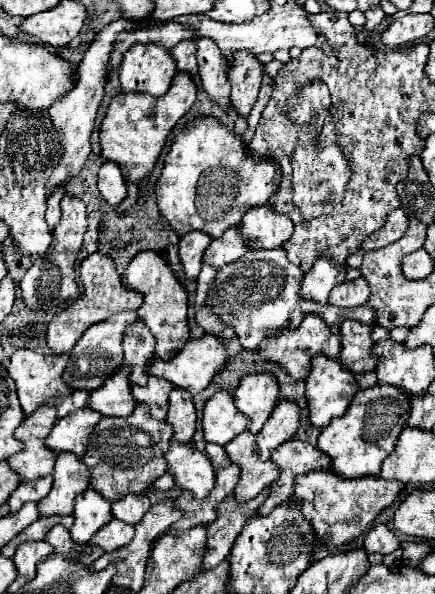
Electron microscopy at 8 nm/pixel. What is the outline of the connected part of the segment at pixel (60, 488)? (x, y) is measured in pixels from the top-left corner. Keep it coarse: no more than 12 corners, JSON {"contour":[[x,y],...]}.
{"contour":[[60,454],[54,484],[38,502],[40,516],[72,514],[88,484],[88,468]]}

